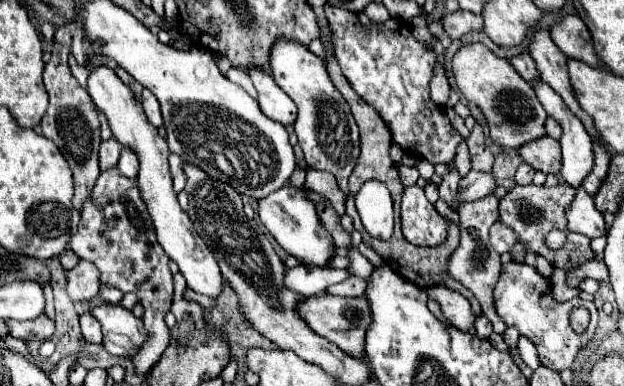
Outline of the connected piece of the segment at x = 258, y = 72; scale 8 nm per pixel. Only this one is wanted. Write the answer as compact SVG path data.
M250 67L248 75L258 91L258 105L260 111L282 125L292 125L296 121L296 105L292 99L274 83L272 75L268 71L262 71L262 67Z

